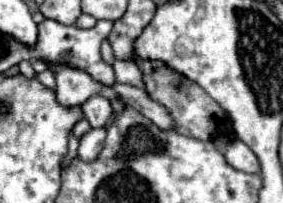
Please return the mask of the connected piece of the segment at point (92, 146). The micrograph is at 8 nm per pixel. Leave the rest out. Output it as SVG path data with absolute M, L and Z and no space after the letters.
M94 128L88 134L80 138L80 148L78 148L78 158L84 162L92 162L98 158L98 154L104 148L104 138L106 138L106 128Z

